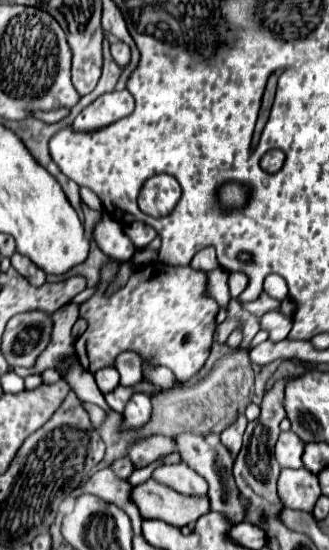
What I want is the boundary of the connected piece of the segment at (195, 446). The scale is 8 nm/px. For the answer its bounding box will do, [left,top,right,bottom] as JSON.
[176,433,246,525]

